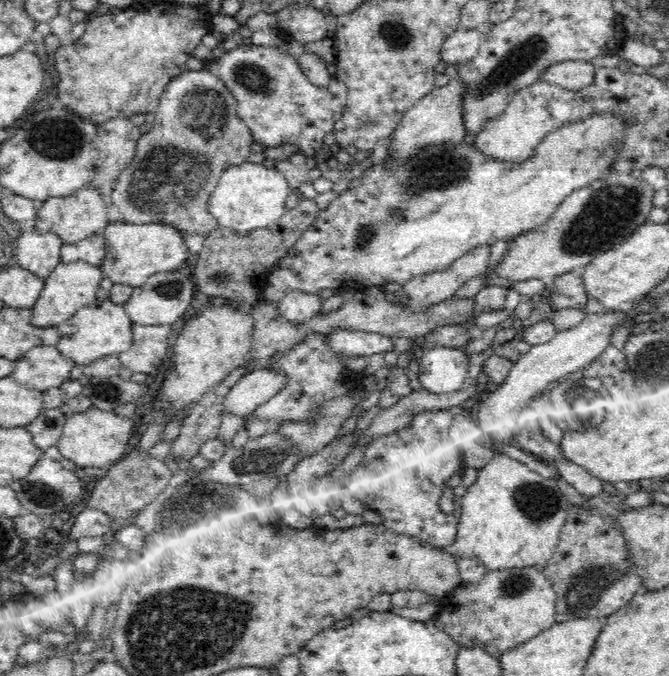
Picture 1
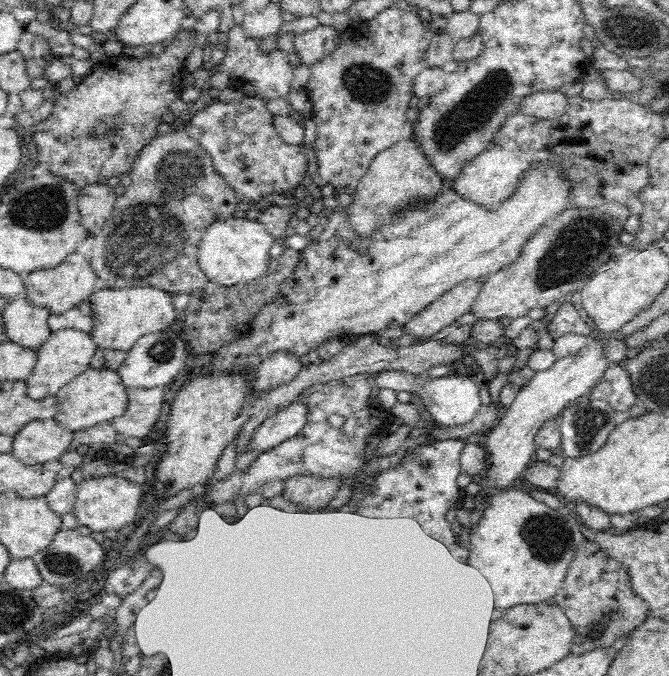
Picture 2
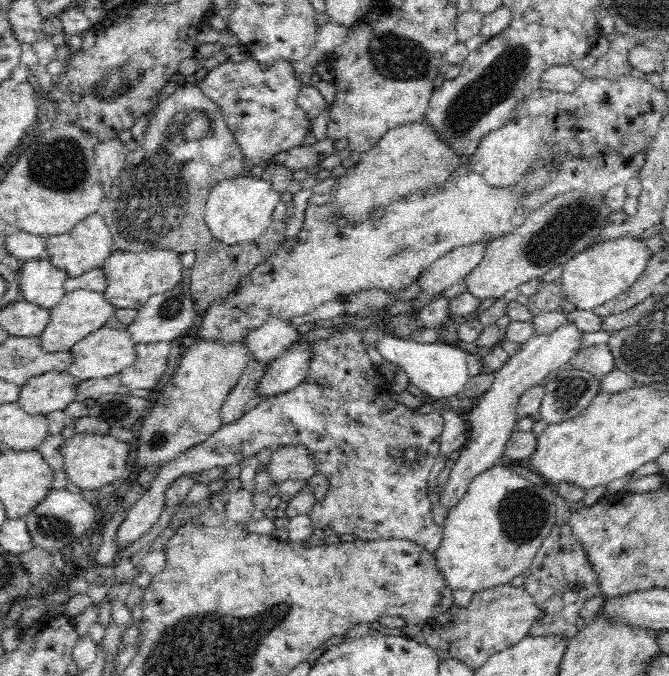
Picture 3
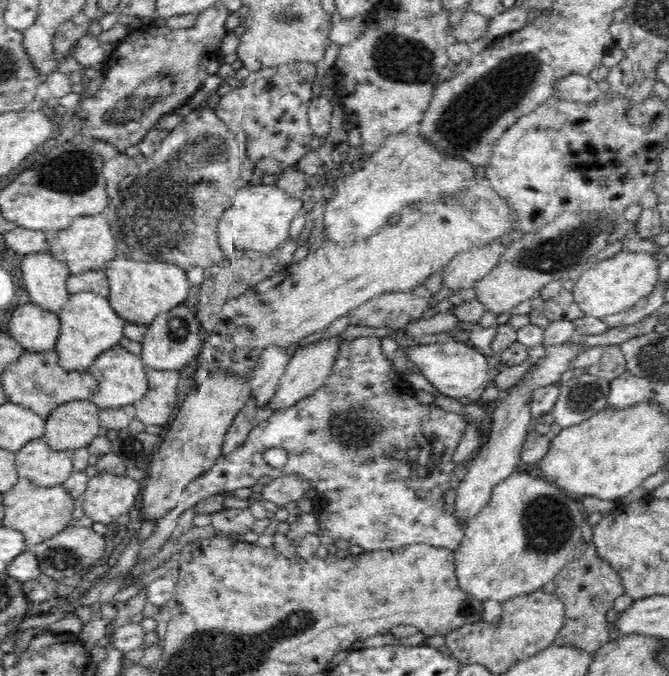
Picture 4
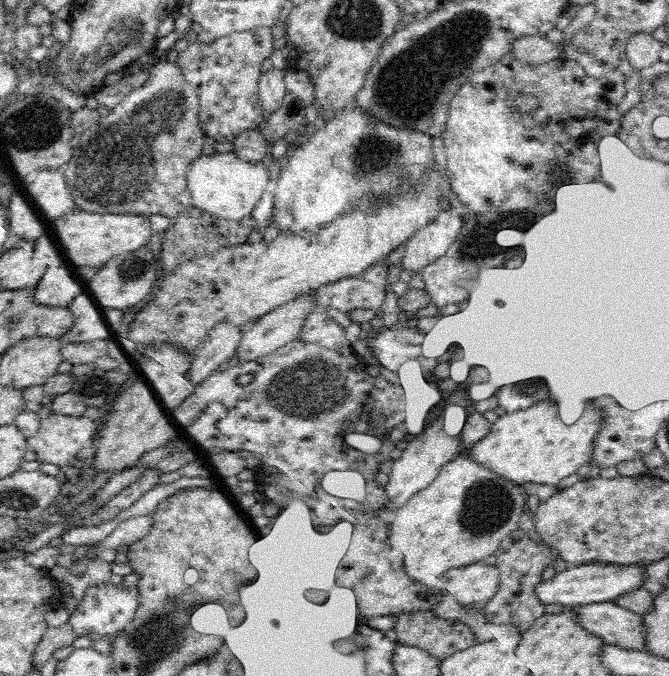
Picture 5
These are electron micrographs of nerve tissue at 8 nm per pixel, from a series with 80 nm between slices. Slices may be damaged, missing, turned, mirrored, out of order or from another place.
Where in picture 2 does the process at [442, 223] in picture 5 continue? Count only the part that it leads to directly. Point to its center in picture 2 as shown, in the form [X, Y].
[457, 302]

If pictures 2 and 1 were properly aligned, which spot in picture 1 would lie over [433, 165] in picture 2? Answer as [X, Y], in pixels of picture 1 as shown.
[457, 125]

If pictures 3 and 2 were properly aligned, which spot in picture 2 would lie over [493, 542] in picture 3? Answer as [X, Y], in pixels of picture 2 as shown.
[518, 565]

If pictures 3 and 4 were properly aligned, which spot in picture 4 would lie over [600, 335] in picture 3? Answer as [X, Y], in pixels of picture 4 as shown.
[619, 342]

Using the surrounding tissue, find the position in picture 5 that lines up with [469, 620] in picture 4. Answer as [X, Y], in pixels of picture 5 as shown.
[421, 604]

